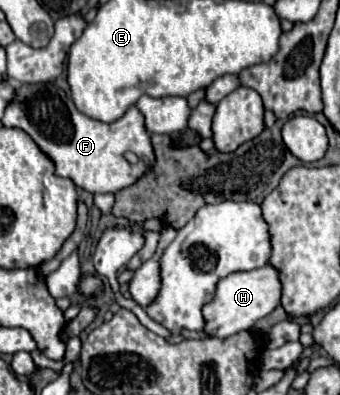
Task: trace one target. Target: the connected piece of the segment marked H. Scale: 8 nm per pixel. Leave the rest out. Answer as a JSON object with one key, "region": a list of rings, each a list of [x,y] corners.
{"region":[[[270,265],[252,269],[252,271],[230,273],[230,277],[224,277],[222,281],[218,281],[214,297],[202,307],[202,317],[204,317],[202,331],[208,337],[226,339],[240,331],[252,329],[258,319],[266,317],[270,311],[274,311],[274,307],[280,305],[280,291],[282,287],[278,281],[278,273]]]}

